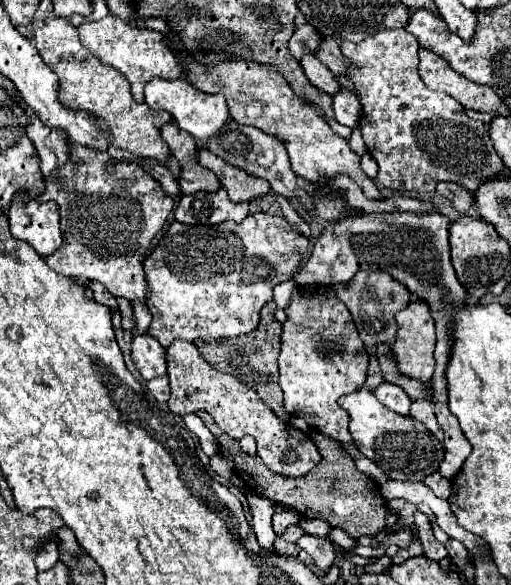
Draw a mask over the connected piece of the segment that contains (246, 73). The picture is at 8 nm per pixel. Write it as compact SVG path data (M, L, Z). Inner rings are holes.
M181 52L181 60L189 70L187 78L193 86L211 94L217 94L219 90L225 94L229 114L235 122L255 126L281 140L289 154L291 168L297 176L301 176L307 182L313 182L313 180L323 180L323 176L347 174L363 190L367 198L373 200L383 198L375 182L367 178L365 172L361 170L359 166L361 158L349 148L349 142L331 132L319 108L307 104L307 100L299 100L299 96L295 96L291 88L287 88L287 82L283 80L283 76L279 76L279 72L261 64L247 64L245 60L225 60L219 62L217 68L205 70L201 68L199 62L193 62L191 56L187 56L187 52Z

